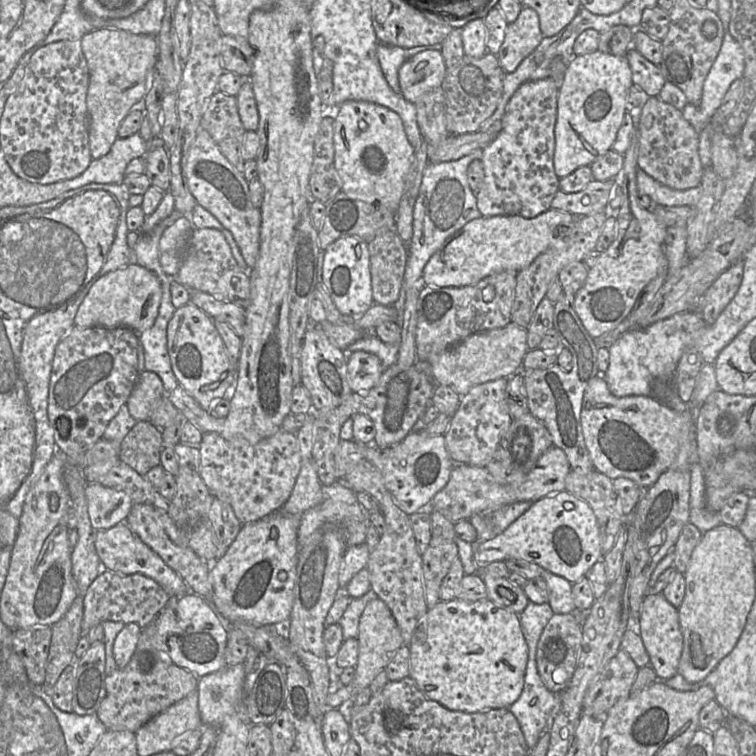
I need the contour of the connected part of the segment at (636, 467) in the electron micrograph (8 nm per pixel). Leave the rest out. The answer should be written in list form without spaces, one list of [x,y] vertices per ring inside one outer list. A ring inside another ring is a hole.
[[[705,364],[697,376],[689,403],[690,408],[678,412],[653,397],[616,397],[609,391],[604,378],[601,375],[595,376],[585,389],[580,416],[585,445],[594,468],[611,480],[619,477],[627,478],[635,482],[642,490],[654,485],[659,477],[668,470],[690,471],[692,465],[698,462],[695,413],[708,396],[718,390],[714,365]]]

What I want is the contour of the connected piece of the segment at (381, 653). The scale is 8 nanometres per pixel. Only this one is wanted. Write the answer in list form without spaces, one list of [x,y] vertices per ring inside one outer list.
[[[376,598],[368,602],[359,621],[358,662],[355,666],[355,676],[351,683],[343,685],[336,692],[329,692],[326,697],[328,709],[337,709],[344,703],[346,708],[352,708],[351,698],[361,689],[368,687],[374,678],[393,659],[396,652],[404,645],[403,637],[391,610],[384,601]]]

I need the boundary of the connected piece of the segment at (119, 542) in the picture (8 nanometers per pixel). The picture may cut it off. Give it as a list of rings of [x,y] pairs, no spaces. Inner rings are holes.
[[[125,523],[95,533],[95,549],[103,564],[103,569],[124,575],[142,574],[154,580],[171,598],[180,597],[189,588],[184,580],[146,545]]]

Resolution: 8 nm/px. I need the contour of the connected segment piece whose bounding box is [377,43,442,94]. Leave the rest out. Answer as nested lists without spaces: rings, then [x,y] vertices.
[[[379,43],[377,57],[386,81],[392,90],[400,94],[398,71],[401,65],[413,55],[425,50],[441,51],[442,44],[416,46],[413,48],[402,48]]]

